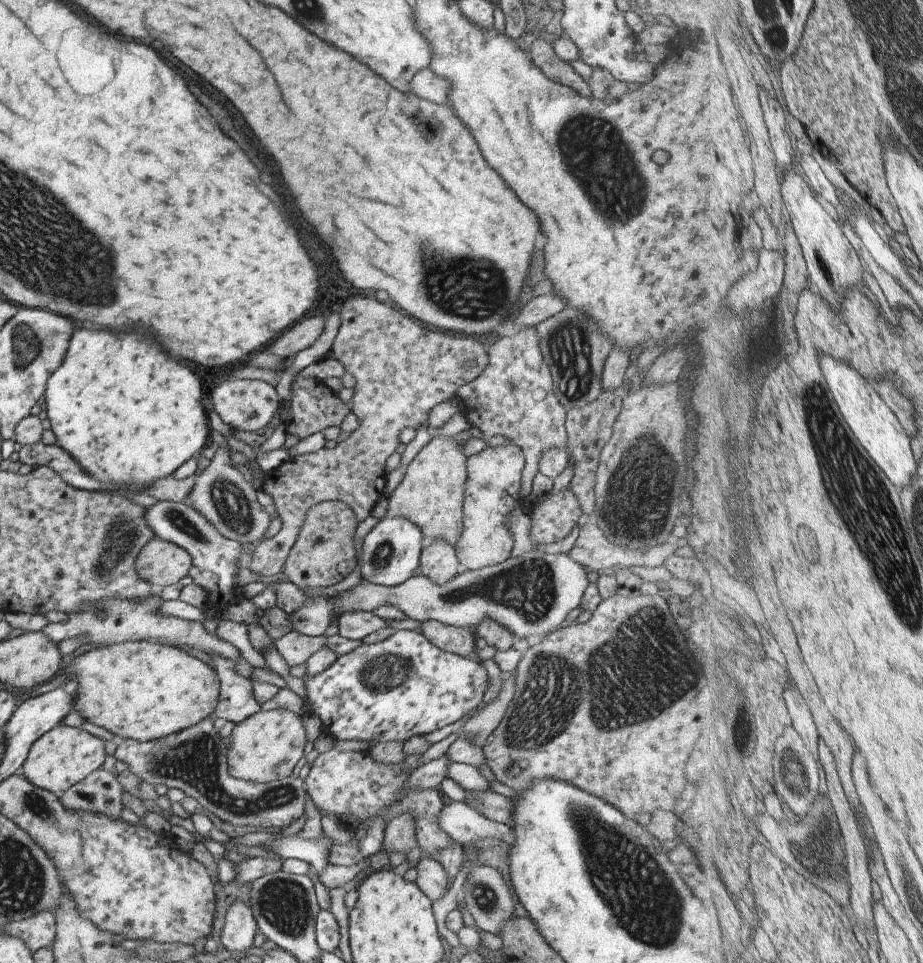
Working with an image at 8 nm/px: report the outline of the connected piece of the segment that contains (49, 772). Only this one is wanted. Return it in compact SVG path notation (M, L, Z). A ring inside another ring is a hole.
M58 725L43 735L30 748L26 763L19 771L31 784L56 794L59 798L72 786L87 778L92 772L101 769L109 761L105 752L105 742L82 730Z

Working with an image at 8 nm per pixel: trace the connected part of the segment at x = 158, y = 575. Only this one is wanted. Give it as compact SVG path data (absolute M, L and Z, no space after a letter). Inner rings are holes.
M155 537L150 540L137 559L137 574L147 581L156 595L170 584L176 584L188 576L192 568L192 556L181 546Z

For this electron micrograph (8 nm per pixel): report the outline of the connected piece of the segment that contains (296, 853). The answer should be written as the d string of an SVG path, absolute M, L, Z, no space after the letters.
M324 832L320 838L313 840L295 835L272 840L265 845L282 859L293 858L304 861L316 871L322 871L326 868L330 863L331 847L336 846Z

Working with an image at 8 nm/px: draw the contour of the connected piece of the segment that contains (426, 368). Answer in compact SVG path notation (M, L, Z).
M354 296L350 298L342 310L338 312L341 324L330 351L348 374L356 378L354 394L350 400L351 412L360 418L360 426L352 431L352 436L338 442L334 449L319 449L314 453L296 455L290 461L282 462L278 468L267 473L261 490L268 494L274 502L275 511L282 522L280 531L272 538L260 541L254 550L246 554L246 566L251 572L262 578L278 574L298 538L306 512L316 504L324 501L342 500L350 506L356 520L362 522L370 516L372 508L384 495L386 486L385 464L390 454L394 453L399 443L398 435L404 428L422 428L427 424L428 412L438 403L456 396L457 390L467 382L482 374L488 364L487 343L476 337L454 332L444 332L422 326L418 320L406 316L402 310L396 310L378 300Z

